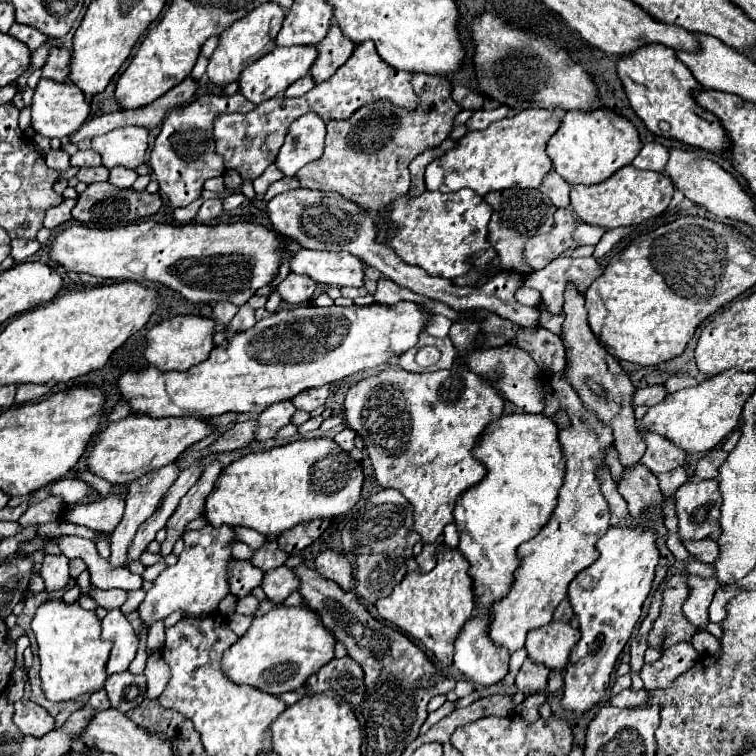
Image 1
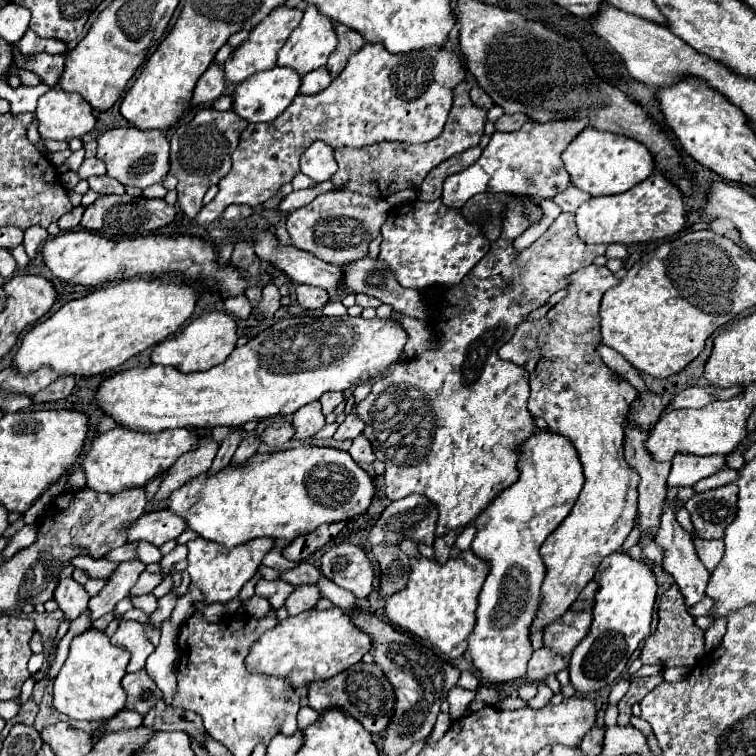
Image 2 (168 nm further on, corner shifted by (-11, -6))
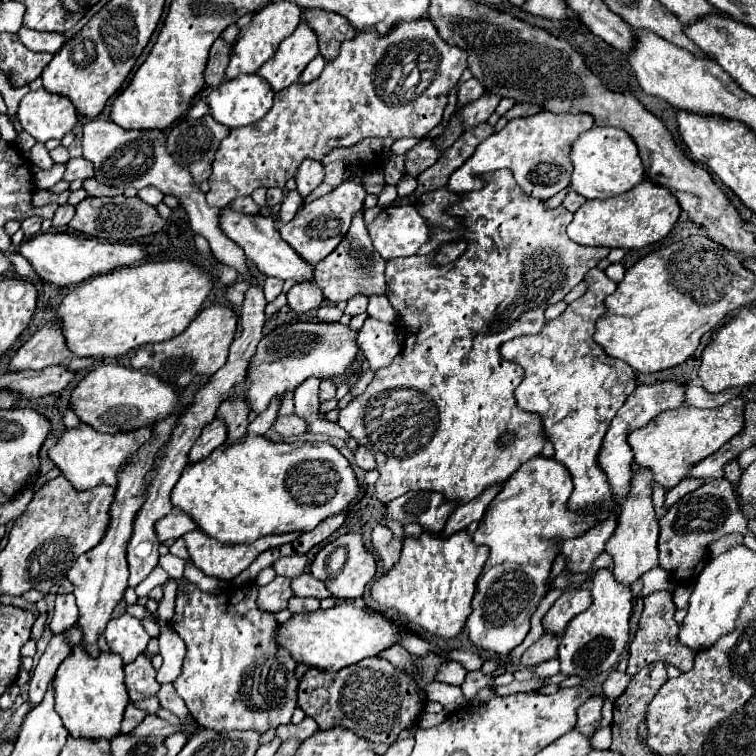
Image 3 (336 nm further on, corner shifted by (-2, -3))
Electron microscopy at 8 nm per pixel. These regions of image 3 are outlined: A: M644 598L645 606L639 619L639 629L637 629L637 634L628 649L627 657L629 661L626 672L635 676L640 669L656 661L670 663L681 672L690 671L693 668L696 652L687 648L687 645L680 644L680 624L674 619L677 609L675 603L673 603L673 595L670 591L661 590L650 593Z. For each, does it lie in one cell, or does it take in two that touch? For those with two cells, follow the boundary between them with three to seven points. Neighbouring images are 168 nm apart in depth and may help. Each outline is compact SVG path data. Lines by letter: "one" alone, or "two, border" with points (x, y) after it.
A: one

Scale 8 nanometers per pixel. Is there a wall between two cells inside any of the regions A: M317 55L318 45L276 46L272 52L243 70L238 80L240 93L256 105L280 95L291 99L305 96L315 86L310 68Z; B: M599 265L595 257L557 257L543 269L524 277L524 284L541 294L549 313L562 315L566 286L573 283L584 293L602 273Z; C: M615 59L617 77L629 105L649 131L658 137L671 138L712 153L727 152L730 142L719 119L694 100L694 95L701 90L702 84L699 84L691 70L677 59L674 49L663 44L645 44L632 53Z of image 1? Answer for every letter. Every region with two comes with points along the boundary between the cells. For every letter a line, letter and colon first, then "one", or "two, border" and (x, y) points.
A: two, border (309, 73), (294, 81), (283, 94)
B: one
C: one

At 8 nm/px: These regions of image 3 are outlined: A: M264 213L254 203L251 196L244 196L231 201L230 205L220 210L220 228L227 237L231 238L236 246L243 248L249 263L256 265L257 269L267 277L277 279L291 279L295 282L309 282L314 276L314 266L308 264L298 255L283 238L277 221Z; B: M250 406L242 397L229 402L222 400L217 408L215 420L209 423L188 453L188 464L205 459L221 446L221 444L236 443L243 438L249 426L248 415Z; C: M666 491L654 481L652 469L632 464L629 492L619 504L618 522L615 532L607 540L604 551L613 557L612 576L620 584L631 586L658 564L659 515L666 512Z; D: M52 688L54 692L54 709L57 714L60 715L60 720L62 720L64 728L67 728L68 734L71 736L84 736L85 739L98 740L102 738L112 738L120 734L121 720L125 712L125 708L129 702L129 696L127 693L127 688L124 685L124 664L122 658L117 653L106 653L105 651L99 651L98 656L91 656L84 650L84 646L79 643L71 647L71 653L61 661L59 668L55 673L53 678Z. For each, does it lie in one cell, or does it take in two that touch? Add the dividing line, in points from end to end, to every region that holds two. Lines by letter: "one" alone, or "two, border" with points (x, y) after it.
A: two, border (227, 208), (249, 214), (261, 212)
B: two, border (215, 418), (218, 418), (226, 427), (225, 442)
C: two, border (656, 485), (652, 488), (652, 502), (653, 508), (658, 515)
D: one

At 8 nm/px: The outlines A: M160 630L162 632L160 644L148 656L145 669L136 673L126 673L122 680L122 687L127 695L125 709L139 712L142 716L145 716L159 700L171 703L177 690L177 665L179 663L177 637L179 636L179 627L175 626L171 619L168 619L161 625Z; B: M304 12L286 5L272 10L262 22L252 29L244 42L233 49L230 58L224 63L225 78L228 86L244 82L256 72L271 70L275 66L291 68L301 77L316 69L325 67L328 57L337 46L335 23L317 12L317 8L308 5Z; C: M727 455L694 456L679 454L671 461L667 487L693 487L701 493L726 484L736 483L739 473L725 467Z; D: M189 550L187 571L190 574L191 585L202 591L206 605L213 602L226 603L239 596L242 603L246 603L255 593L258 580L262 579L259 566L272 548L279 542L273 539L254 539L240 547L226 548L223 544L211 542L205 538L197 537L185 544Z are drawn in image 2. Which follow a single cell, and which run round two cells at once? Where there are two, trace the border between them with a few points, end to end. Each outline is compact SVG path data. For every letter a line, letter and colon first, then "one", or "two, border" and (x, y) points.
A: two, border (145, 669), (146, 673), (161, 691), (163, 699)
B: two, border (303, 12), (301, 20), (277, 53), (277, 64)
C: two, border (725, 467), (700, 479), (692, 486)
D: two, border (258, 570), (239, 590), (239, 595)

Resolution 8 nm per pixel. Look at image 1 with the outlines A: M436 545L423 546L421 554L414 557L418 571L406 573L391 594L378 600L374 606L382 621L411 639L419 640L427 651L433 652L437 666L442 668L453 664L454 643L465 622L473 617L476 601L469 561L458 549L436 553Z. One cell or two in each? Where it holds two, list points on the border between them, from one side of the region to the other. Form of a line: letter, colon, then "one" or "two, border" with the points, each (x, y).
A: two, border (436, 553), (435, 565), (428, 572), (418, 571)

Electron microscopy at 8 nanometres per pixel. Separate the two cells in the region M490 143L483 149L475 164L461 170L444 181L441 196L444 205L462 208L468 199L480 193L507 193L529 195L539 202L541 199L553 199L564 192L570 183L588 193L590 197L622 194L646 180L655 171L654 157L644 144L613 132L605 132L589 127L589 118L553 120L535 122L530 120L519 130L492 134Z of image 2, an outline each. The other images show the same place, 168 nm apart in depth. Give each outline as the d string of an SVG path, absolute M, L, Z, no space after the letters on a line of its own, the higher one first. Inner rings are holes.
M589 118L535 122L530 120L519 130L492 134L490 143L483 149L475 164L461 170L444 181L441 196L444 205L462 208L468 199L480 193L507 193L529 195L539 202L553 199L570 186L571 179L561 156L568 144L589 127Z
M586 127L561 156L571 184L588 193L590 197L622 194L646 180L655 171L654 157L644 144L613 132Z

